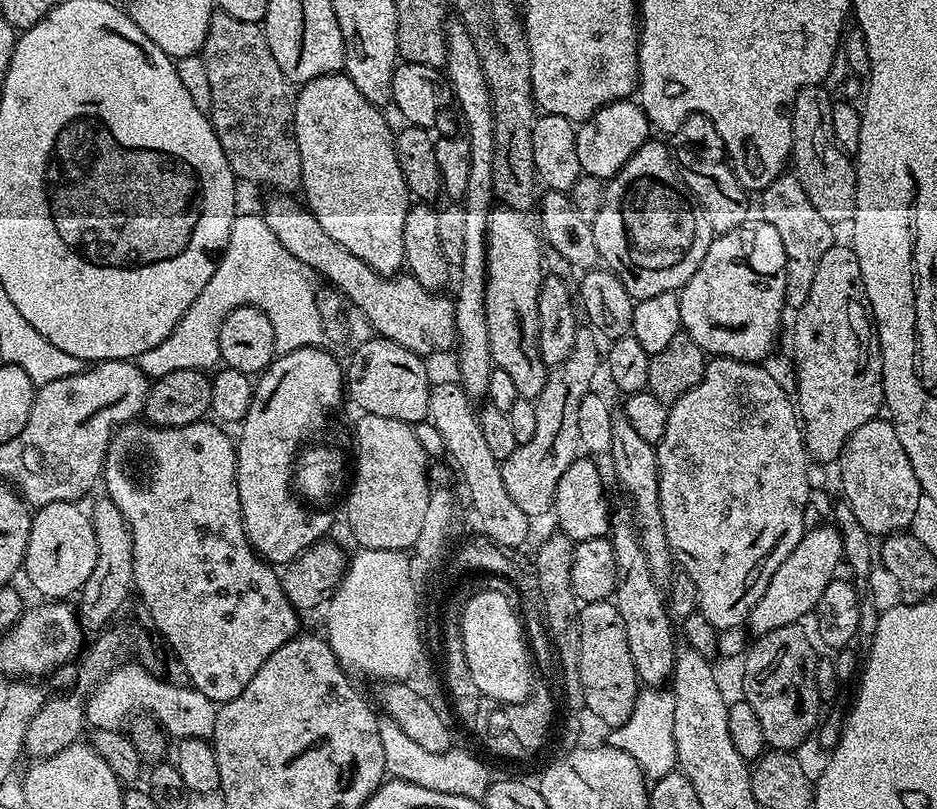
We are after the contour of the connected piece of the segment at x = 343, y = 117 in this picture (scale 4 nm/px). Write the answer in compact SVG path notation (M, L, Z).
M333 74L314 78L297 91L292 125L302 158L300 188L308 211L318 218L318 226L322 226L338 246L346 246L354 258L362 258L362 262L378 274L395 277L405 267L402 225L406 223L410 193L398 166L394 128L380 112L383 111L377 105L366 102L366 98L358 94L358 86L354 86L351 78Z

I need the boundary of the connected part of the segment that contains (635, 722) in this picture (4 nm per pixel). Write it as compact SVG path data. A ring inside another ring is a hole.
M645 687L636 693L634 710L630 718L607 733L607 743L611 747L622 750L622 754L630 754L634 762L638 762L649 781L655 782L664 775L677 771L674 742L674 702L671 691L659 687Z

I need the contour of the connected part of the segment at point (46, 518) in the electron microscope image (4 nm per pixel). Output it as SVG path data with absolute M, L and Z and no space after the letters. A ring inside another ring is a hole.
M50 502L46 506L35 509L32 518L22 572L23 575L28 575L29 582L44 595L41 597L49 601L75 597L84 587L86 578L90 578L94 570L94 562L98 558L98 542L94 534L92 517L85 509L83 512L80 507L81 505L76 502Z

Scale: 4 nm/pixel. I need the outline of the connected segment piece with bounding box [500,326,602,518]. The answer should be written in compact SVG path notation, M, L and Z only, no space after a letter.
M580 326L576 329L574 346L570 354L560 364L549 371L546 386L542 386L542 394L534 403L538 414L538 426L534 430L534 438L530 442L520 444L500 466L502 482L506 482L506 490L510 490L510 498L530 518L544 516L553 511L556 503L558 481L570 462L581 455L582 449L578 438L578 410L582 407L582 398L593 391L592 379L596 371L602 368L602 348L596 345L598 336L591 327Z

